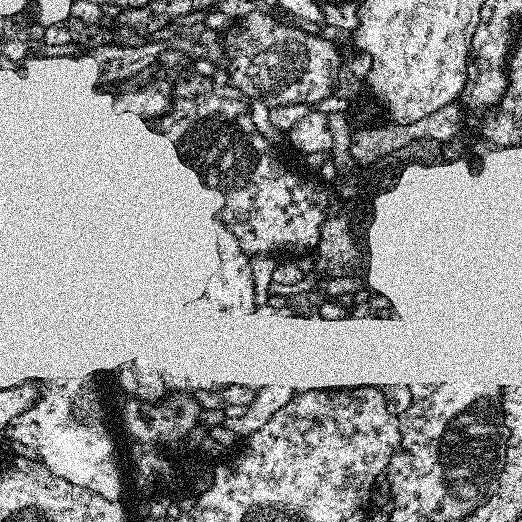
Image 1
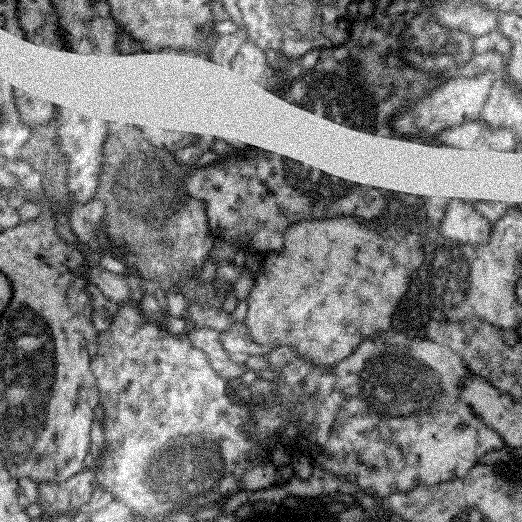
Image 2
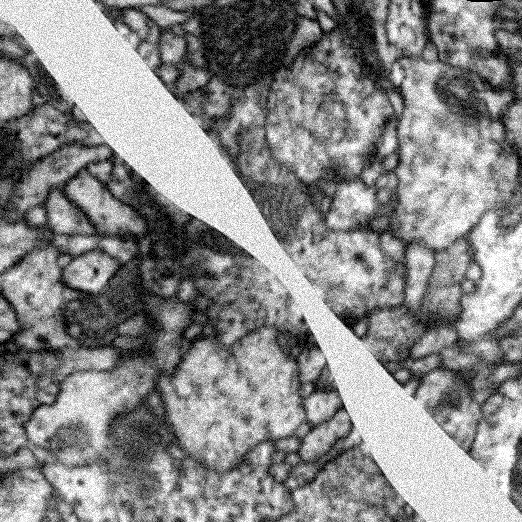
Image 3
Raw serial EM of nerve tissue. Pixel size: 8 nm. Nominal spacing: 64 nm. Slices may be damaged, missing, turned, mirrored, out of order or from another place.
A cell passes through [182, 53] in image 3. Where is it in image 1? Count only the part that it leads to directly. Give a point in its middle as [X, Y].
[81, 9]

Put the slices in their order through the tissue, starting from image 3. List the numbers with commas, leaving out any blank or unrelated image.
3, 2, 1

